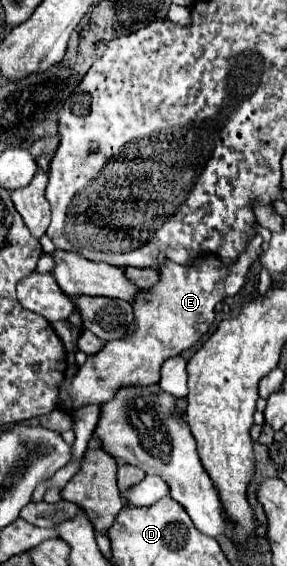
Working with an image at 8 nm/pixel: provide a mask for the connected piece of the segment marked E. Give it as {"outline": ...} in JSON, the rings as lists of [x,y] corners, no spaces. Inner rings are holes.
{"outline":[[[257,235],[249,243],[247,251],[241,253],[237,263],[233,265],[223,265],[211,255],[199,259],[193,267],[183,267],[165,261],[159,267],[161,281],[147,291],[143,289],[133,301],[135,319],[127,335],[105,343],[99,353],[89,355],[87,361],[77,367],[77,373],[71,379],[63,379],[57,409],[71,413],[89,403],[107,403],[121,387],[145,387],[159,383],[159,369],[163,361],[195,345],[213,325],[215,305],[223,297],[235,295],[243,287],[245,275],[249,271],[249,265],[257,259],[259,247],[261,237]]]}

